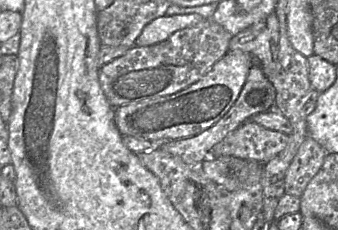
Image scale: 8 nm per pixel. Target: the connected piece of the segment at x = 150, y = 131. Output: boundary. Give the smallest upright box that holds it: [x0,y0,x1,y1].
[114,51,252,141]

